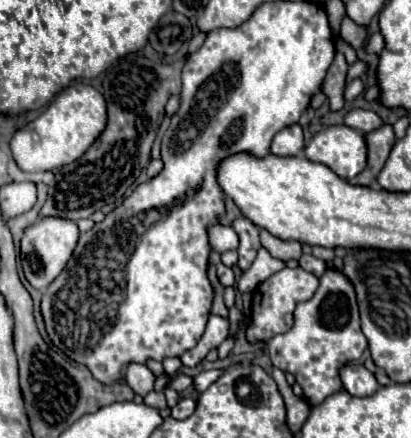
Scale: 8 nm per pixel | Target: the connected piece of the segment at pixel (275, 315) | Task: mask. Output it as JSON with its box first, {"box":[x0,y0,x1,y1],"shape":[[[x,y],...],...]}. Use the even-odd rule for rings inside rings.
{"box":[246,268,318,344],"shape":[[[284,268],[270,276],[266,282],[262,282],[254,292],[252,292],[252,316],[250,316],[250,326],[246,330],[246,340],[250,344],[256,342],[268,342],[272,336],[288,332],[294,324],[294,310],[298,302],[308,300],[318,288],[318,278],[304,268]]]}

